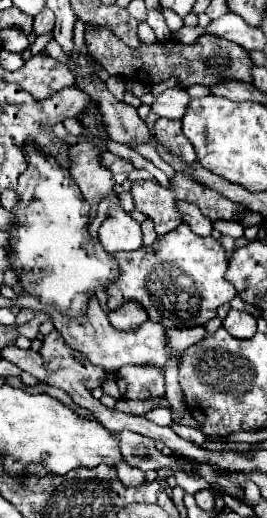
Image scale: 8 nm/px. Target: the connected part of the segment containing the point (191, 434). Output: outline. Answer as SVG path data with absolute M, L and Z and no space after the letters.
M171 424L171 428L181 436L181 438L185 438L185 440L189 440L189 442L193 442L193 444L209 444L209 442L213 442L209 436L205 436L201 430L197 430L197 428L187 428L187 426L181 426L181 424Z

